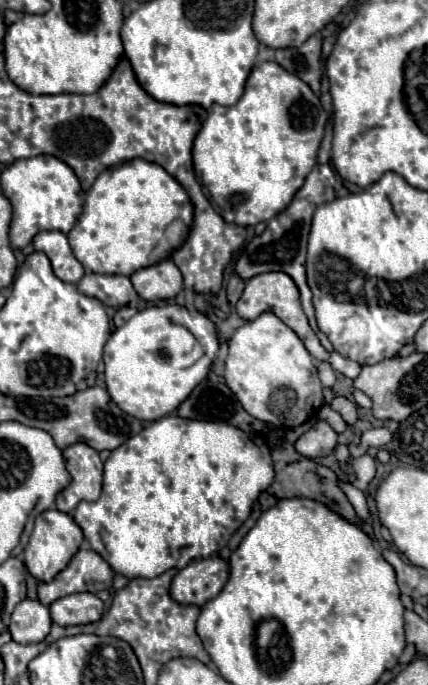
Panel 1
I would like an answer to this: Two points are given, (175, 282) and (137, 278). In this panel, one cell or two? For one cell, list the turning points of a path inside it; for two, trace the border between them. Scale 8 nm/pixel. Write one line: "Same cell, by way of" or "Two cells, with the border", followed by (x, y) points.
Same cell, by way of (172, 289), (156, 278)

